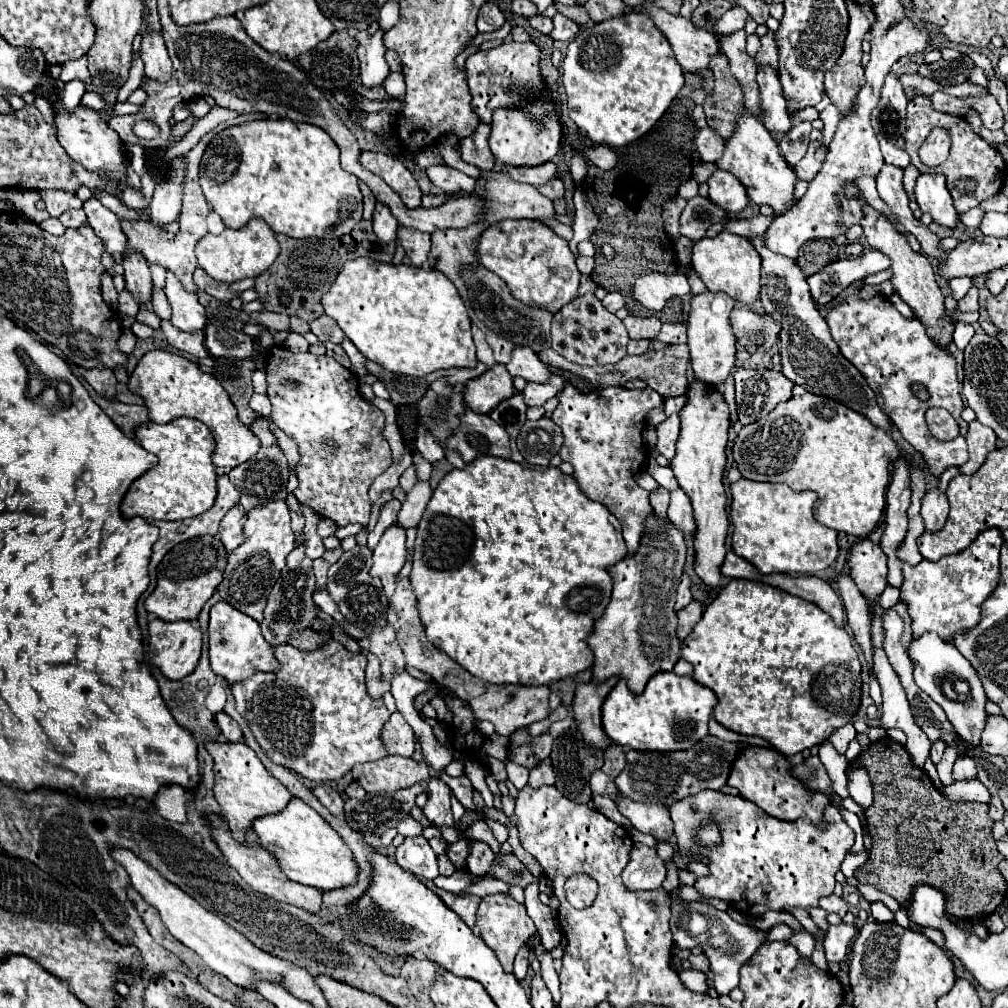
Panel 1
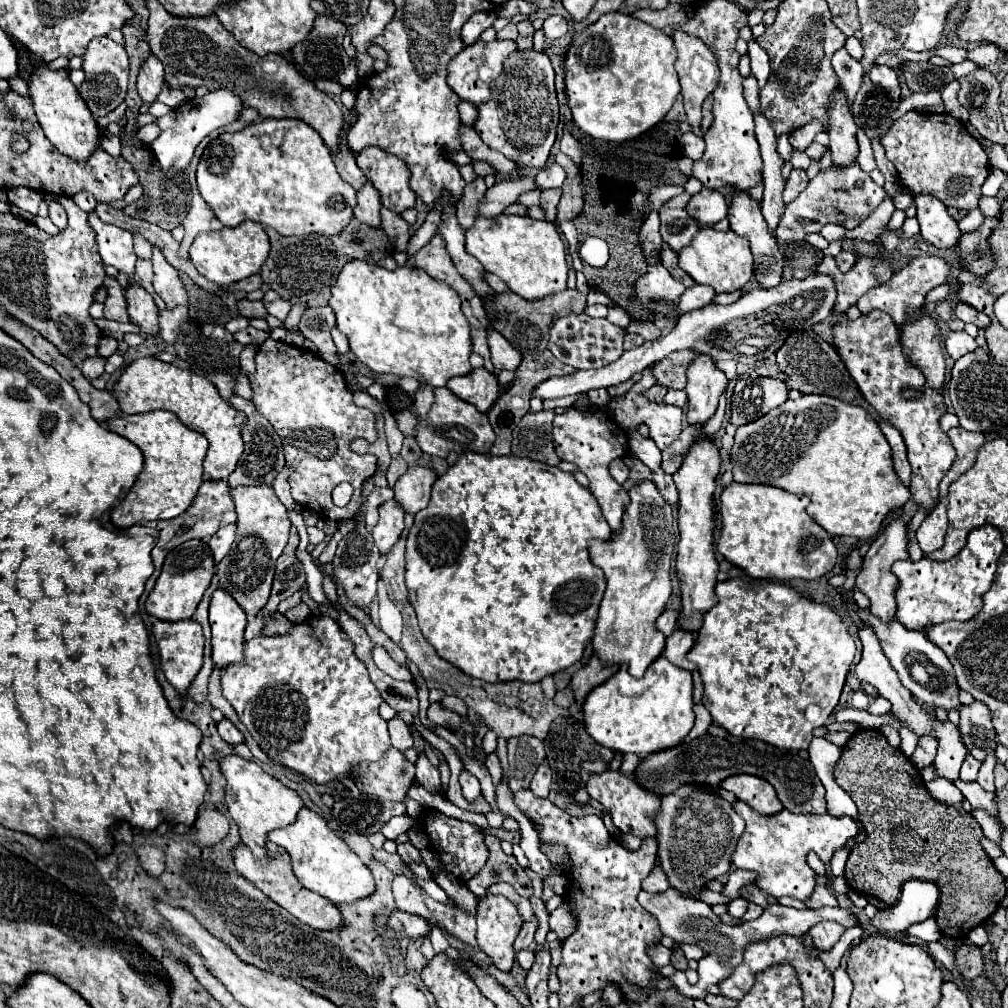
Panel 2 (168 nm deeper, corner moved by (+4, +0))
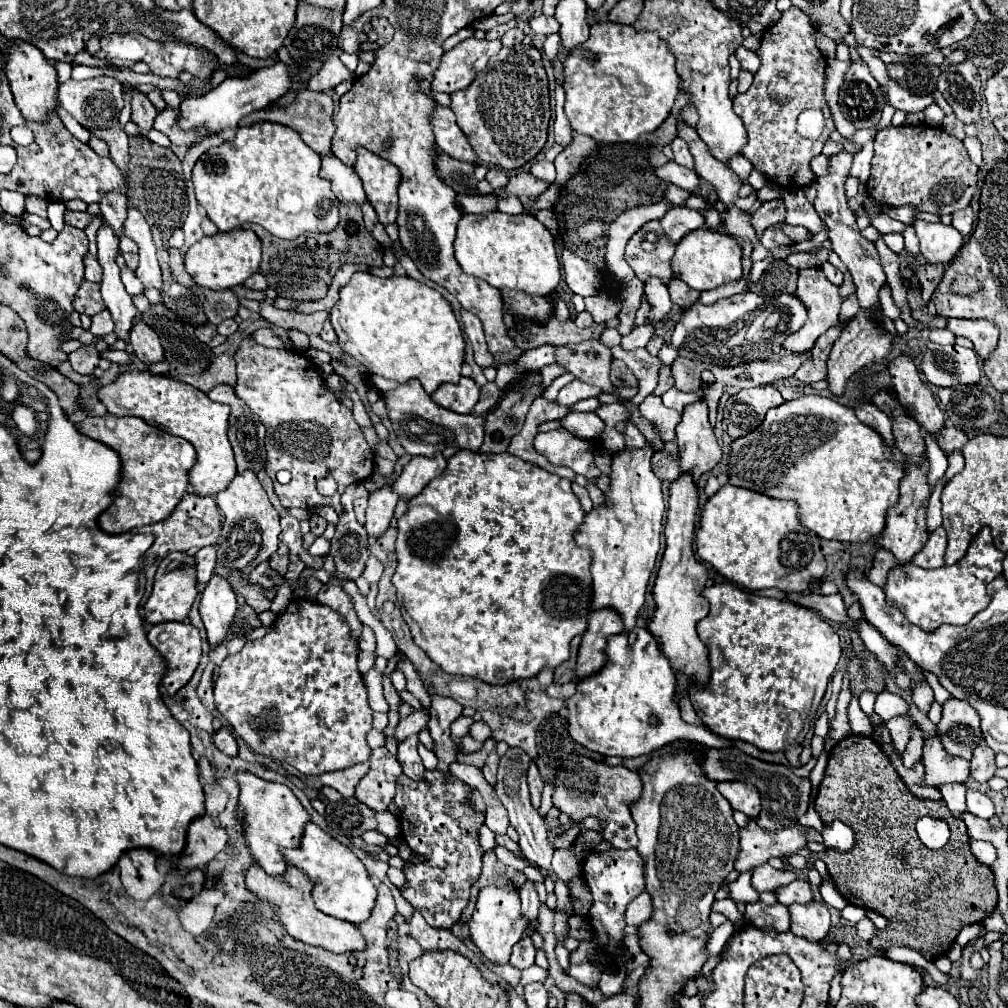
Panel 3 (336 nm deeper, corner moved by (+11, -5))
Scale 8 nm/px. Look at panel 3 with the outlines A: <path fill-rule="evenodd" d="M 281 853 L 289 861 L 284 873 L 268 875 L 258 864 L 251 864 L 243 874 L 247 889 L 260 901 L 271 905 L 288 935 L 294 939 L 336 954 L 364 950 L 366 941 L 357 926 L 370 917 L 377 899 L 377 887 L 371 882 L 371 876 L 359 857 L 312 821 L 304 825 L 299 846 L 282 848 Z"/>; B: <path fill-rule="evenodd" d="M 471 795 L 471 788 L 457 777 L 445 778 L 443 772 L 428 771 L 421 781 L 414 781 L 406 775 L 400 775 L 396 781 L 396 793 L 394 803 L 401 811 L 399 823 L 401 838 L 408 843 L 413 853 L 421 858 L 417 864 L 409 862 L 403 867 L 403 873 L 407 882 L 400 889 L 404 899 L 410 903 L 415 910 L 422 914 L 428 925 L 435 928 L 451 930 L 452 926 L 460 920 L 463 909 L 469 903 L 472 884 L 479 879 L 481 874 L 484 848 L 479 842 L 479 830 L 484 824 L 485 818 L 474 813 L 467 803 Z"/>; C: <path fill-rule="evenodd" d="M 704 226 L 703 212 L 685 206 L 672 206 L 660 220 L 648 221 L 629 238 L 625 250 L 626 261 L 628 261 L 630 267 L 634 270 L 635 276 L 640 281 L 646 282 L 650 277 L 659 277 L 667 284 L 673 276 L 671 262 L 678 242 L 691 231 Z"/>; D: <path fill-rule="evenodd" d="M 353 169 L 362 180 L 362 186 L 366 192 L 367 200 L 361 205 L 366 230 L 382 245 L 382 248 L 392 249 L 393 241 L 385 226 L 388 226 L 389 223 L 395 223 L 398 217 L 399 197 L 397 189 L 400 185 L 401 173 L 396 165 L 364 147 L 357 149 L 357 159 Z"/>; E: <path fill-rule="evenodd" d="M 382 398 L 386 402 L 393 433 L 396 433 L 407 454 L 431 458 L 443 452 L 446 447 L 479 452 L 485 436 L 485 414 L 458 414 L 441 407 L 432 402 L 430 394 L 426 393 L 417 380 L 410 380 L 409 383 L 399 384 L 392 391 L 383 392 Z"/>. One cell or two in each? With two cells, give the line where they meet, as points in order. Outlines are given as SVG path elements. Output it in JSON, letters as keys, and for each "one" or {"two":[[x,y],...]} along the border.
{"A":{"two":[[289,864],[298,867],[308,877],[312,884],[310,896],[317,908],[356,926]]},"B":"one","C":{"two":[[660,220],[662,229],[677,242]]},"D":{"two":[[366,200],[375,210],[377,218],[385,225]]},"E":"one"}

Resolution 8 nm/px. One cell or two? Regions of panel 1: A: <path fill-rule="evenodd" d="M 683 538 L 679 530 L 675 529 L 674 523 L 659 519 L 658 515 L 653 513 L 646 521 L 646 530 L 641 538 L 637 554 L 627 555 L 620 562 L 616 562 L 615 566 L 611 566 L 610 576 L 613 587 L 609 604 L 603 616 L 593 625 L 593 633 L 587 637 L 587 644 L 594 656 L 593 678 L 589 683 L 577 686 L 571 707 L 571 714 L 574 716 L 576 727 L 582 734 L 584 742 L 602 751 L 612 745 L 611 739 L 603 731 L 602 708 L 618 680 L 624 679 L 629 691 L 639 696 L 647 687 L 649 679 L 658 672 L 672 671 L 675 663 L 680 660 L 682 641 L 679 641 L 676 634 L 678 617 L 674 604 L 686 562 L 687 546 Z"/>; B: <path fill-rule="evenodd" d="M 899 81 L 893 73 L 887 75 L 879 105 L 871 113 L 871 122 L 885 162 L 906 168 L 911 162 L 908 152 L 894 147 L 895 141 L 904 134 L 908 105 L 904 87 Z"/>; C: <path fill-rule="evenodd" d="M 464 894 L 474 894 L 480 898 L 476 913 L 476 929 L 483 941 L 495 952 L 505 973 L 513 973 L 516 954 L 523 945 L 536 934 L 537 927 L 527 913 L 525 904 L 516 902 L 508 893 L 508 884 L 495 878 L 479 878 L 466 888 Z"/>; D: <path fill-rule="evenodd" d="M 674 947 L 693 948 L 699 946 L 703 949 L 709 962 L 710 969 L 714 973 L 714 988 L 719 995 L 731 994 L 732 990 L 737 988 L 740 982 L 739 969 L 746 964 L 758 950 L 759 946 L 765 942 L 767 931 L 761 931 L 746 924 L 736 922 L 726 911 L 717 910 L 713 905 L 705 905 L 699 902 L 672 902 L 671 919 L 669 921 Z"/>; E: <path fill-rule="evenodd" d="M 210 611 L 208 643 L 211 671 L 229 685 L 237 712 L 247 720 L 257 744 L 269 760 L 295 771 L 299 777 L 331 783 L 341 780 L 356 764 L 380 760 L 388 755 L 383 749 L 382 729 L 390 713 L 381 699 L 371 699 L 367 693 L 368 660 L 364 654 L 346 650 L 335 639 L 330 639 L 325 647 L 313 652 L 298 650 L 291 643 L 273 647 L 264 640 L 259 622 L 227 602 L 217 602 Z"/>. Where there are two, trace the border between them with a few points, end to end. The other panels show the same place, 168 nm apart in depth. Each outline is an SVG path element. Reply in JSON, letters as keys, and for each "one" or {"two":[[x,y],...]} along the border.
{"A":{"two":[[620,678],[614,674],[604,682],[596,683],[591,681]]},"B":"one","C":{"two":[[507,893],[491,893],[484,895],[480,899]]},"D":"one","E":{"two":[[274,647],[274,657],[279,663],[276,671],[256,672],[229,686]]}}

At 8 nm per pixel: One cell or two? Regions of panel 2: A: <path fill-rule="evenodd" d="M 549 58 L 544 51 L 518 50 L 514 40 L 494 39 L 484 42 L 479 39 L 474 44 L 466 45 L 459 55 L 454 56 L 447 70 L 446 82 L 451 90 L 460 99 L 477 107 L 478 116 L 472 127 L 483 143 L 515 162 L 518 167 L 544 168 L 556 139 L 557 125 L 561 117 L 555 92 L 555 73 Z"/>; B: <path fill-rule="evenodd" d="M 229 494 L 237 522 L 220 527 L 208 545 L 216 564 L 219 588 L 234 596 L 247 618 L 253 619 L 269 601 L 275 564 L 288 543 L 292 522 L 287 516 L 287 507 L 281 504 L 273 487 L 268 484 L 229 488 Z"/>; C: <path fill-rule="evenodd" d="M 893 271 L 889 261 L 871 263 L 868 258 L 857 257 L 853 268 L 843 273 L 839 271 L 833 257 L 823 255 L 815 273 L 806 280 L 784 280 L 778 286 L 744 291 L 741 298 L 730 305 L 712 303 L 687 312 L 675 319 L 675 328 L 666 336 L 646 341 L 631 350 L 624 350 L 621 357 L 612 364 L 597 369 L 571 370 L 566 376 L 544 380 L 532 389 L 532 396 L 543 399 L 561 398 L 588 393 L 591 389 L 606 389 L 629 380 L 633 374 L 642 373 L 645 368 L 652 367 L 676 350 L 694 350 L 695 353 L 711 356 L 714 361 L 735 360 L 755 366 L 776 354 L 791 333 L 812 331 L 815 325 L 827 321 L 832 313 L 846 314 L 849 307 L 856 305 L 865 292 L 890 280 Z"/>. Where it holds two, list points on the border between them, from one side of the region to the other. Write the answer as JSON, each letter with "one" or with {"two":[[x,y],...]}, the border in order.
{"A":{"two":[[517,49],[502,62],[501,74],[489,85],[489,98],[476,106]]},"B":{"two":[[236,524],[233,544],[218,564]]},"C":{"two":[[815,273],[827,275],[833,281],[835,297],[832,312]]}}

